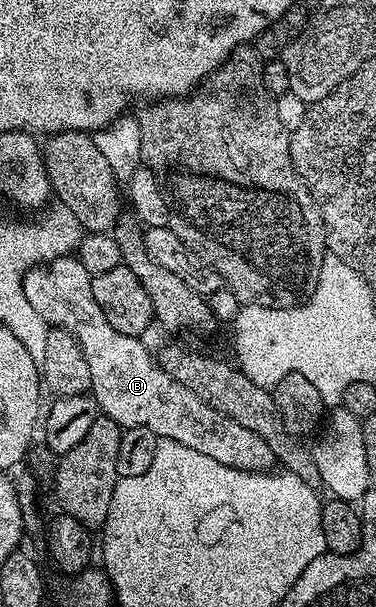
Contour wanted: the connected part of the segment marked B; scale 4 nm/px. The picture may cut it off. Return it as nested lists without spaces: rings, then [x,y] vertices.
[[[73,254],[62,255],[50,263],[40,263],[20,280],[24,297],[28,297],[28,305],[44,317],[50,327],[62,327],[80,345],[84,353],[84,361],[88,361],[88,370],[92,372],[90,391],[98,403],[99,412],[116,421],[123,429],[145,429],[158,439],[180,441],[180,445],[188,445],[188,449],[196,449],[196,453],[204,453],[204,457],[212,457],[212,461],[220,461],[220,465],[228,465],[241,471],[265,471],[275,466],[276,460],[272,449],[268,449],[268,441],[264,437],[256,437],[252,429],[244,429],[244,425],[232,421],[232,417],[224,417],[224,413],[216,413],[212,405],[200,401],[192,389],[180,385],[158,364],[157,358],[142,344],[143,340],[136,335],[125,335],[112,325],[108,325],[108,317],[96,305],[96,297],[92,297],[92,276],[84,269],[84,265]]]

